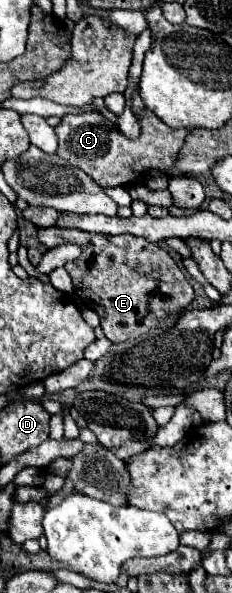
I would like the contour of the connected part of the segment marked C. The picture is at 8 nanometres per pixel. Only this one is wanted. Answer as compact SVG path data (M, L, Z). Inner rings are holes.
M147 108L137 114L137 122L141 126L141 134L131 140L123 132L117 130L117 126L107 120L103 114L67 114L61 118L61 124L55 128L59 136L59 150L57 154L67 160L69 164L85 170L93 180L99 182L101 188L115 188L115 186L131 186L139 184L143 176L149 170L157 170L167 174L169 178L185 176L183 172L175 170L175 160L179 156L179 150L189 134L187 128L173 130L167 124L159 122L155 114L151 114Z

